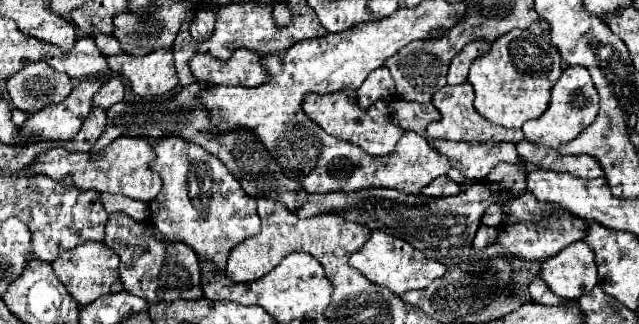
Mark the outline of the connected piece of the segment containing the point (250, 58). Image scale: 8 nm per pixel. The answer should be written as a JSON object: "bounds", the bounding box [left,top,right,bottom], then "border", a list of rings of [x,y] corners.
{"bounds":[190,48,266,86],"border":[[[240,48],[230,60],[222,62],[210,54],[196,54],[190,60],[194,76],[208,84],[230,84],[230,86],[258,86],[266,80],[266,70],[260,64],[260,54]]]}

